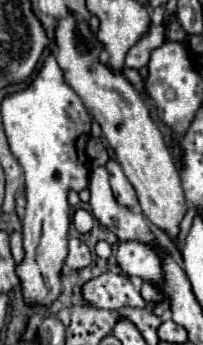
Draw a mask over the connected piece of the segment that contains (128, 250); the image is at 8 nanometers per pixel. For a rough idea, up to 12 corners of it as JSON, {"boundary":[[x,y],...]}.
{"boundary":[[122,242],[116,252],[126,276],[160,284],[156,246]]}

